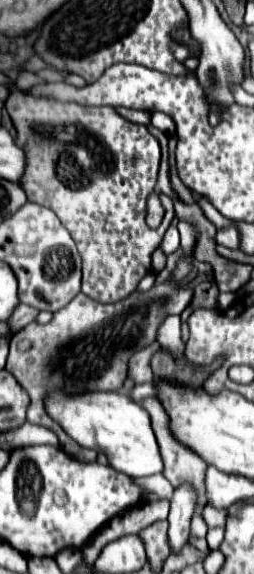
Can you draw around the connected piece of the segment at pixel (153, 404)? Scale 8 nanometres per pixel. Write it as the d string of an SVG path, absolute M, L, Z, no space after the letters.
M148 397L148 399L144 399L140 405L148 411L148 415L150 415L150 419L152 419L152 429L154 429L154 435L156 435L156 439L158 439L160 453L162 453L162 461L164 461L164 471L162 471L162 475L172 483L174 489L176 489L176 485L184 485L184 481L188 481L188 485L196 485L196 493L200 493L200 505L196 507L196 517L192 517L192 535L196 535L196 537L206 537L208 527L206 527L204 519L200 517L200 511L202 511L202 509L206 507L206 503L208 503L206 485L204 485L206 467L208 467L208 465L206 465L204 461L200 461L200 457L198 457L196 453L192 453L190 449L182 447L182 445L172 437L172 433L168 431L168 415L164 413L164 409L162 409L162 405L160 405L160 401L158 401L156 397Z

